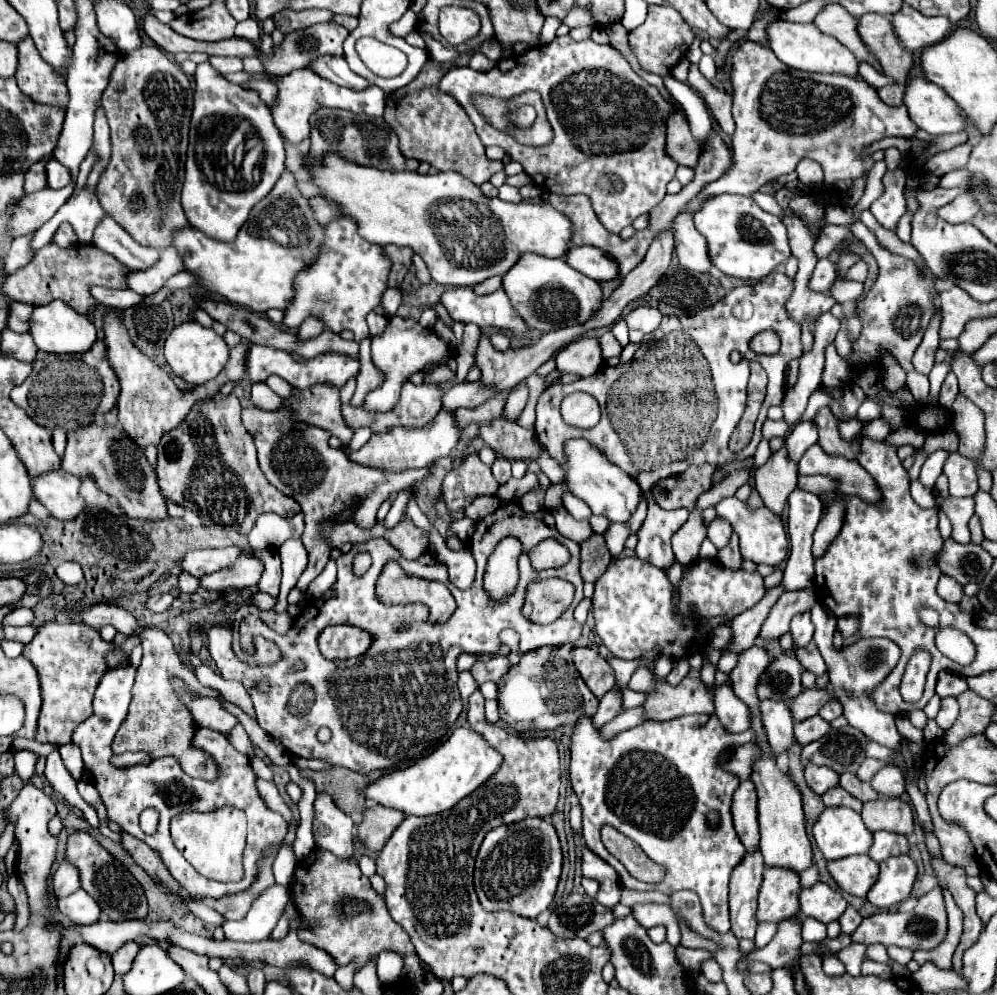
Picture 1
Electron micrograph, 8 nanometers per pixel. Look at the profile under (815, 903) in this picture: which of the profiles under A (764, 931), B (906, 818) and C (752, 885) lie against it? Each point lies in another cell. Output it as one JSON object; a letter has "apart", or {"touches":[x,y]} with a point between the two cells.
{"A":"apart","B":"apart","C":"apart"}

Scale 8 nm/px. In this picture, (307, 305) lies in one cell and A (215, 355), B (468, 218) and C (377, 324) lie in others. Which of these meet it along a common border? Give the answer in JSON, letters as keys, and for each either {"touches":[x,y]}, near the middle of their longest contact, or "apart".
{"A":"apart","B":{"touches":[359,234]},"C":{"touches":[367,324]}}

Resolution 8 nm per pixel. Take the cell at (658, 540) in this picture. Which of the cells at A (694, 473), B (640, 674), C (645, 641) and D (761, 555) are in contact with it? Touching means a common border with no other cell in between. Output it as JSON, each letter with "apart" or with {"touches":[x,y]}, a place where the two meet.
{"A":{"touches":[661,506]},"B":"apart","C":{"touches":[650,562]},"D":"apart"}

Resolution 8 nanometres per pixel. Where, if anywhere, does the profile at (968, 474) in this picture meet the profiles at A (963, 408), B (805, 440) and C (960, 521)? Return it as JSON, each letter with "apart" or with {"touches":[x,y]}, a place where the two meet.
{"A":{"touches":[967,457]},"B":"apart","C":{"touches":[961,496]}}

